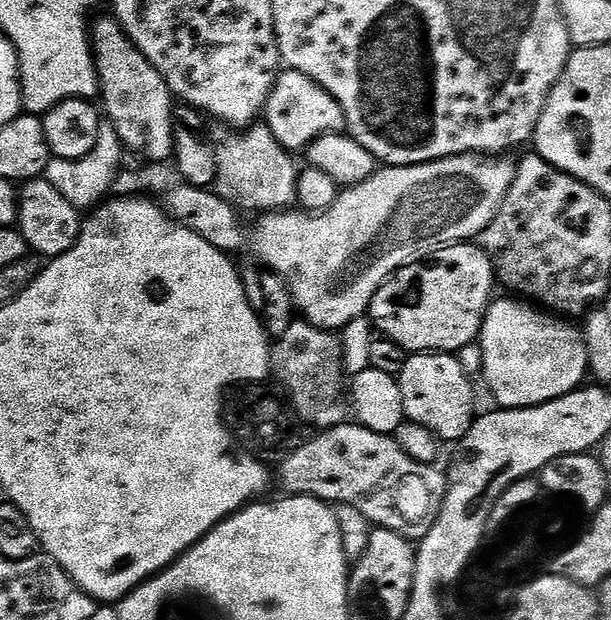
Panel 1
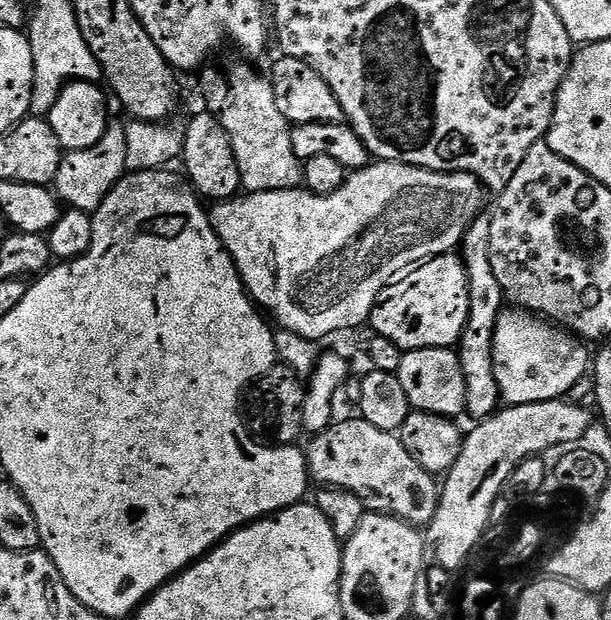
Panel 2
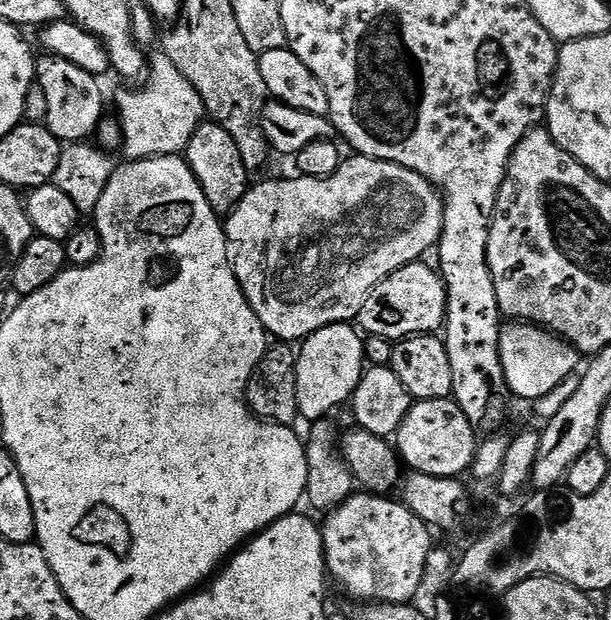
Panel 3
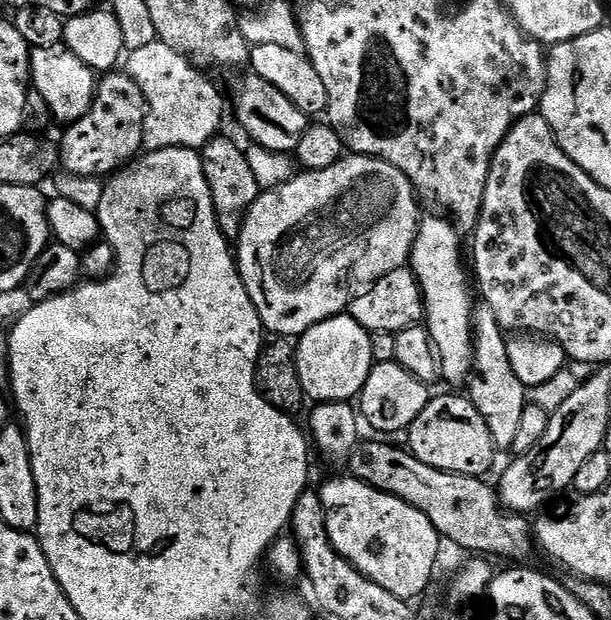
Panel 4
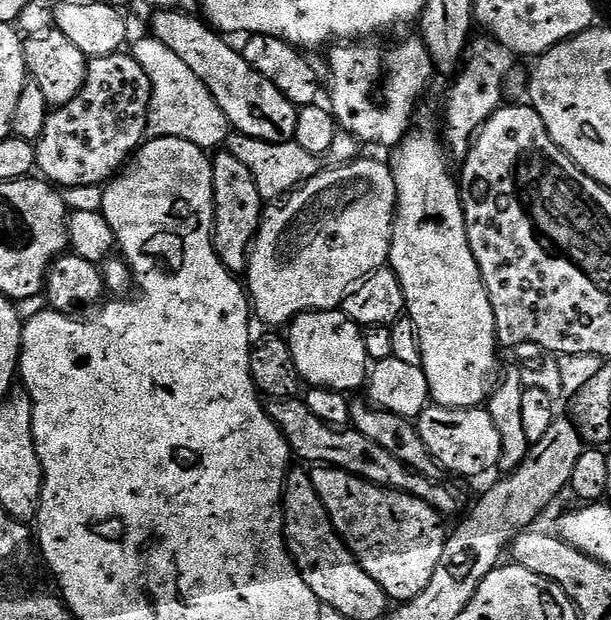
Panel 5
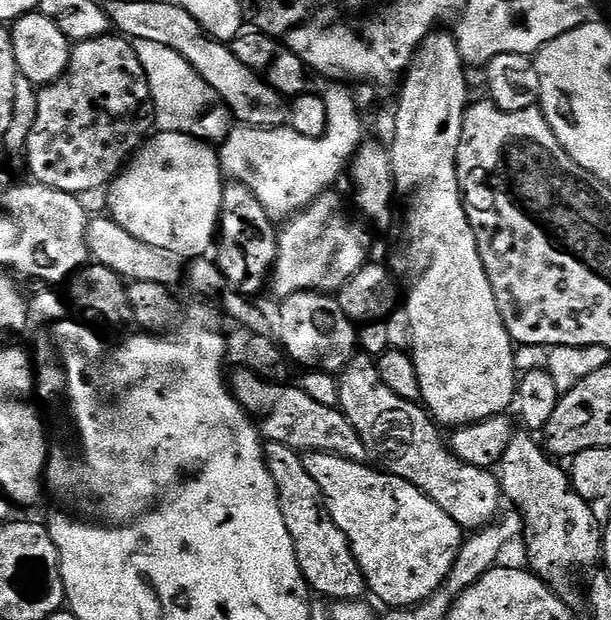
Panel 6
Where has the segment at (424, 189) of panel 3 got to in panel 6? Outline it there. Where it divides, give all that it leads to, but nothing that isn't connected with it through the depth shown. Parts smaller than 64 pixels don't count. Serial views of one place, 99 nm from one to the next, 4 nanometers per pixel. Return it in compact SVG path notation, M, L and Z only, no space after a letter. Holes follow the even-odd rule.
M327 190L295 216L283 221L276 238L276 261L272 266L270 292L273 292L276 298L292 296L296 292L339 293L340 287L370 260L368 232L363 228L365 225L355 215L353 216L344 209L344 200L336 190Z

